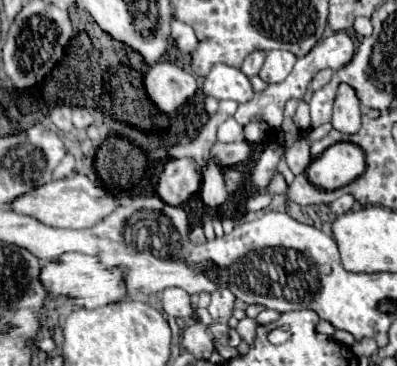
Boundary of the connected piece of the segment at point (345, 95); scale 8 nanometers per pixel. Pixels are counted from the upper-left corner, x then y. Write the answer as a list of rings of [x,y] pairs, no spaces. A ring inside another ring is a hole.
[[[350,85],[338,87],[338,97],[334,103],[334,117],[332,127],[340,133],[358,133],[360,131],[360,101]]]

